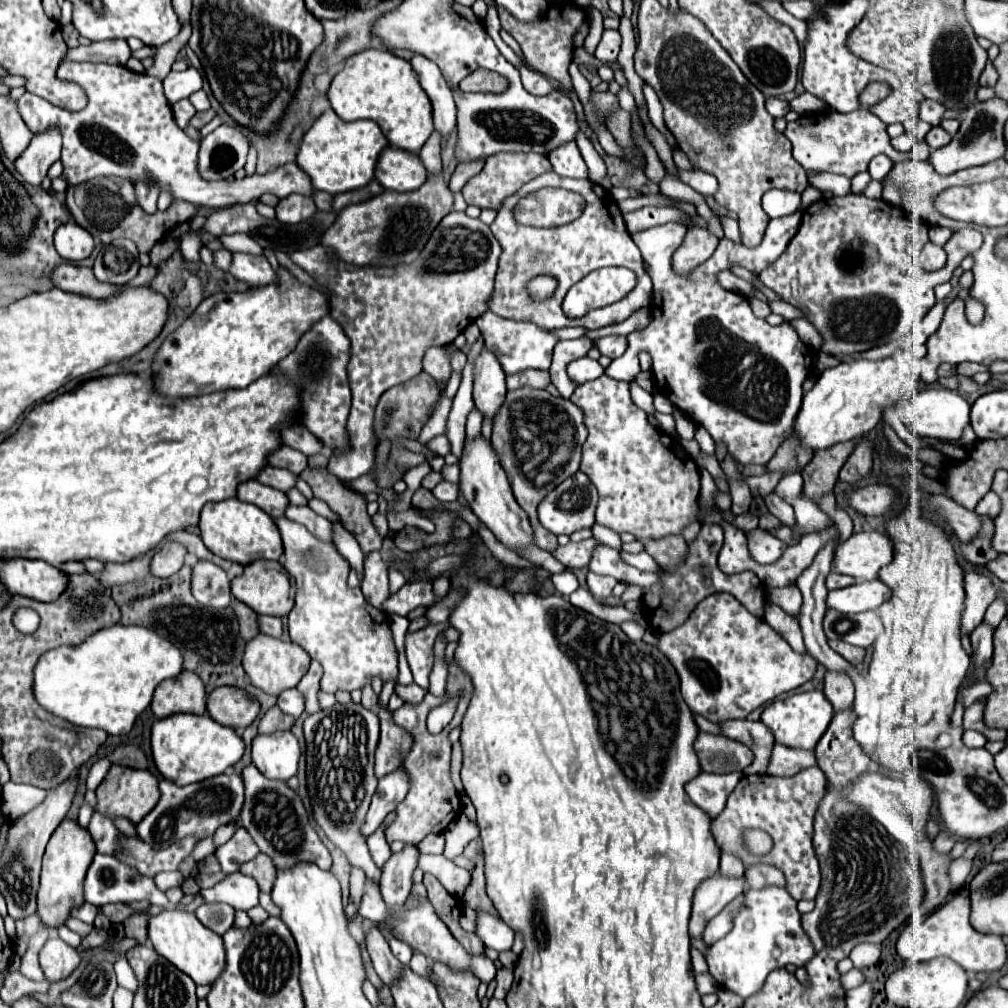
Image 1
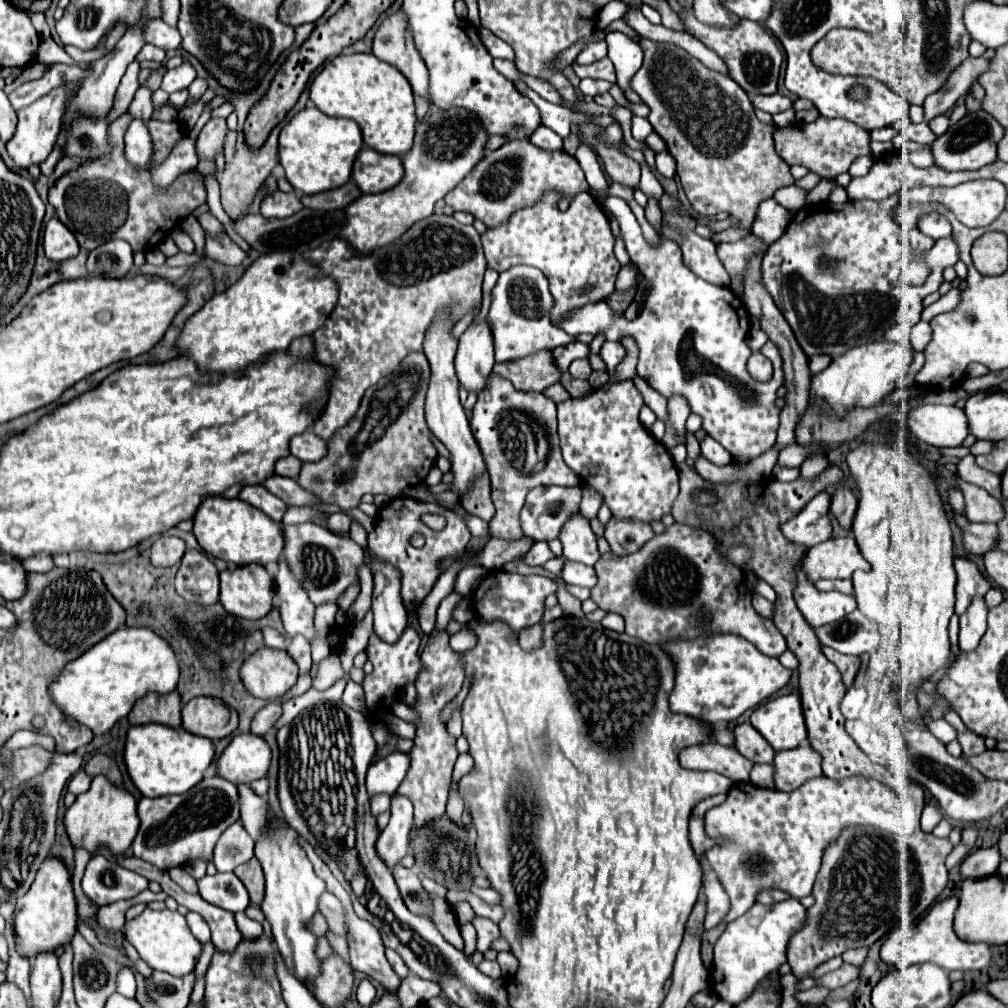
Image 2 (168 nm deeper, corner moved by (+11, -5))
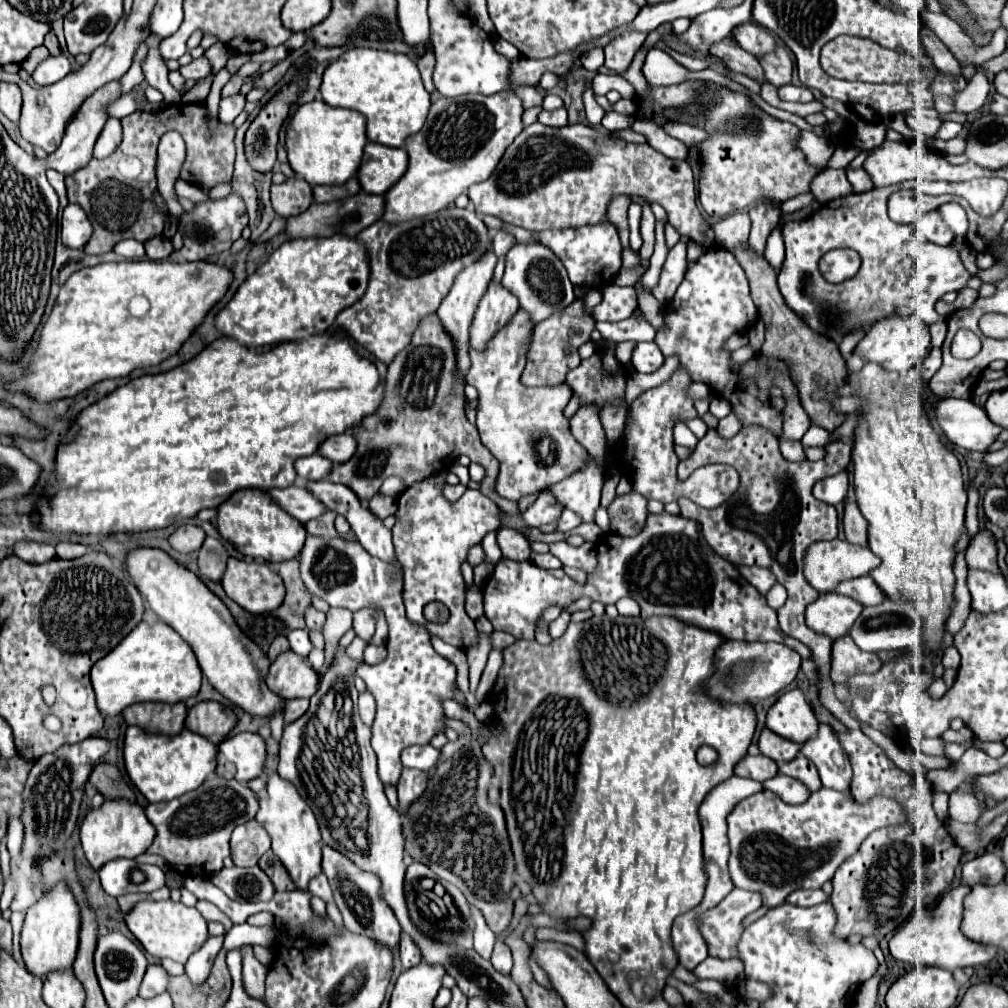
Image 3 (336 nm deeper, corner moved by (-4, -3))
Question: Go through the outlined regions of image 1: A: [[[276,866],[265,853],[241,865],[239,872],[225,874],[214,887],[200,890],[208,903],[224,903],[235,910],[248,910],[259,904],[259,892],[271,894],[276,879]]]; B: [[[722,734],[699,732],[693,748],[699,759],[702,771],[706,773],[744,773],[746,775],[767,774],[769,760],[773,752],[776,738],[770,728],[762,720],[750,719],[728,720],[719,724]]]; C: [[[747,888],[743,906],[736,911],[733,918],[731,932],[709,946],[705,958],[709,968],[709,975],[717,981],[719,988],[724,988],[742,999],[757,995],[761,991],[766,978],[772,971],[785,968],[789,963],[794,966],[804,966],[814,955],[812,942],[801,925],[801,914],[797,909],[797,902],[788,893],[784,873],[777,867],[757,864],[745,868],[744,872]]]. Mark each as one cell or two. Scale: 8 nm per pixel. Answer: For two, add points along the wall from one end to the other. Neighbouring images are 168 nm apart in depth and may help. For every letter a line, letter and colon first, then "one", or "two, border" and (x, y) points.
A: two, border (239, 872), (251, 876), (255, 880), (259, 891)
B: two, border (722, 734), (743, 743), (753, 754), (752, 762), (743, 772)
C: two, border (747, 888), (759, 889), (770, 885), (784, 888)

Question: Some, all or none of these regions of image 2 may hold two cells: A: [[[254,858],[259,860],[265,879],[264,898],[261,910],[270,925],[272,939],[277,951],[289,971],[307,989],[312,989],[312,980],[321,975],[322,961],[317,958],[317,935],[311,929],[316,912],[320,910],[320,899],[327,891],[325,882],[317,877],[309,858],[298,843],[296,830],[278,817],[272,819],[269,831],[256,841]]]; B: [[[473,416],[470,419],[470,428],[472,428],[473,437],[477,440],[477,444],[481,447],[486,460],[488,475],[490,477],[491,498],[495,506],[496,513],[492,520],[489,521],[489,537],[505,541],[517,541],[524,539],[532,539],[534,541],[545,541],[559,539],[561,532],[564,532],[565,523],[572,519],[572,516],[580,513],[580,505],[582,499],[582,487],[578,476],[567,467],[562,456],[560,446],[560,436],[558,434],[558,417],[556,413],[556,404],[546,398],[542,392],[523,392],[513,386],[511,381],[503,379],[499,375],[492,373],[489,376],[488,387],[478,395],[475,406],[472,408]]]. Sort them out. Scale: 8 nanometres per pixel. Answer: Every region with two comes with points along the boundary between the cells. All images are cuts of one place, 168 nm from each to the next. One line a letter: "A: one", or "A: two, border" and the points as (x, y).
A: one
B: two, border (580, 486), (556, 484), (535, 486), (526, 495), (519, 512), (520, 527), (528, 537)

